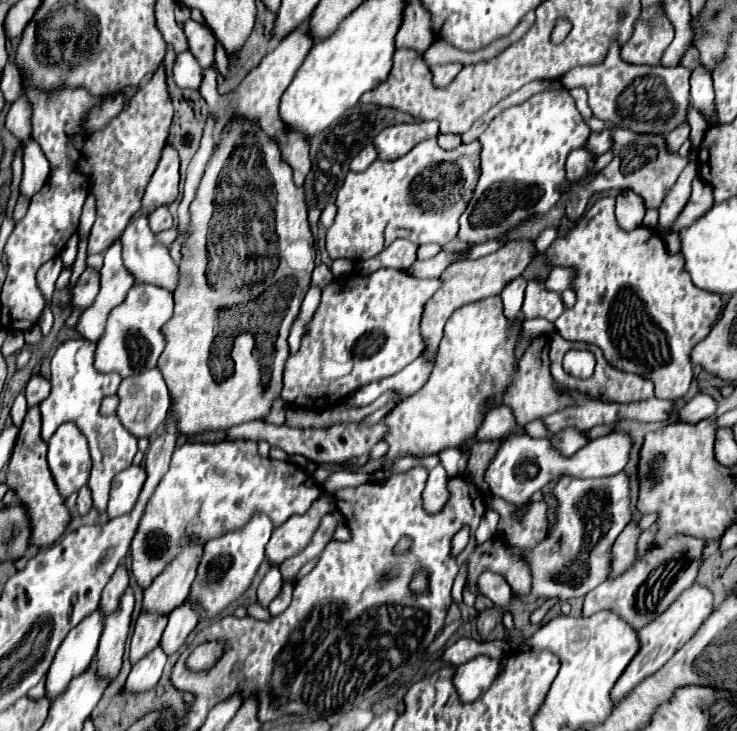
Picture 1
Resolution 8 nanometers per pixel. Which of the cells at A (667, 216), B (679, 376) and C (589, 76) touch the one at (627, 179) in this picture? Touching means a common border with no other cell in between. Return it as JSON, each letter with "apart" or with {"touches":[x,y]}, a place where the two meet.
{"A":{"touches":[672,186]},"B":{"touches":[581,217]},"C":{"touches":[637,132]}}

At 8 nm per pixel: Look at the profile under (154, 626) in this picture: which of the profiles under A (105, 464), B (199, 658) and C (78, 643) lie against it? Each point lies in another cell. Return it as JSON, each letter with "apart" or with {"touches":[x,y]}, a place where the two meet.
{"A":"apart","B":"apart","C":"apart"}

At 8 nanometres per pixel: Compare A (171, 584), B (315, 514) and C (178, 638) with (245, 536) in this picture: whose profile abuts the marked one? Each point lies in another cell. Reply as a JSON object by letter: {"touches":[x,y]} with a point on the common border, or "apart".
{"A":{"touches":[195,573]},"B":{"touches":[267,542]},"C":{"touches":[194,608]}}

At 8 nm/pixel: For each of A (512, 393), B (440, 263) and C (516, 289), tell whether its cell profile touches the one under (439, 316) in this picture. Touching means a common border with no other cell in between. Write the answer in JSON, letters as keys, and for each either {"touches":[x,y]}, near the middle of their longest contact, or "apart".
{"A":{"touches":[451,315]},"B":{"touches":[447,266]},"C":{"touches":[508,281]}}

